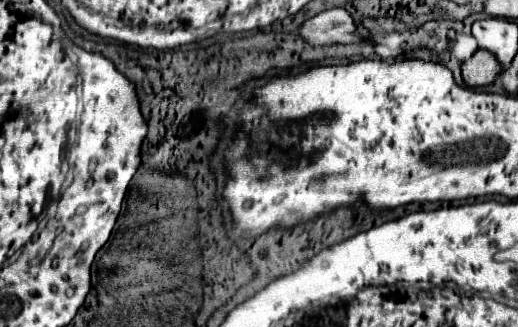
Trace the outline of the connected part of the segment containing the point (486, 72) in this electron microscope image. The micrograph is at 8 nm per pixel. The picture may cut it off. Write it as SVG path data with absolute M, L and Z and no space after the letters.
M478 50L468 62L462 64L462 78L470 88L490 86L502 72L500 62L486 50Z

